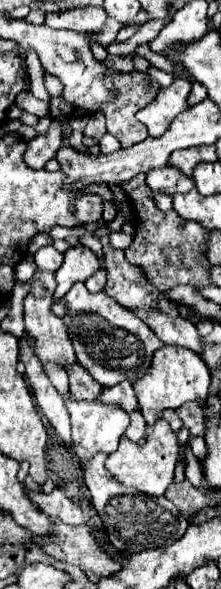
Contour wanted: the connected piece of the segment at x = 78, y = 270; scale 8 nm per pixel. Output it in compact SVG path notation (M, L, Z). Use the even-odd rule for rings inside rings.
M73 246L65 252L65 262L55 273L57 286L53 295L59 301L75 282L85 282L93 272L101 270L103 264L95 252L87 246Z

